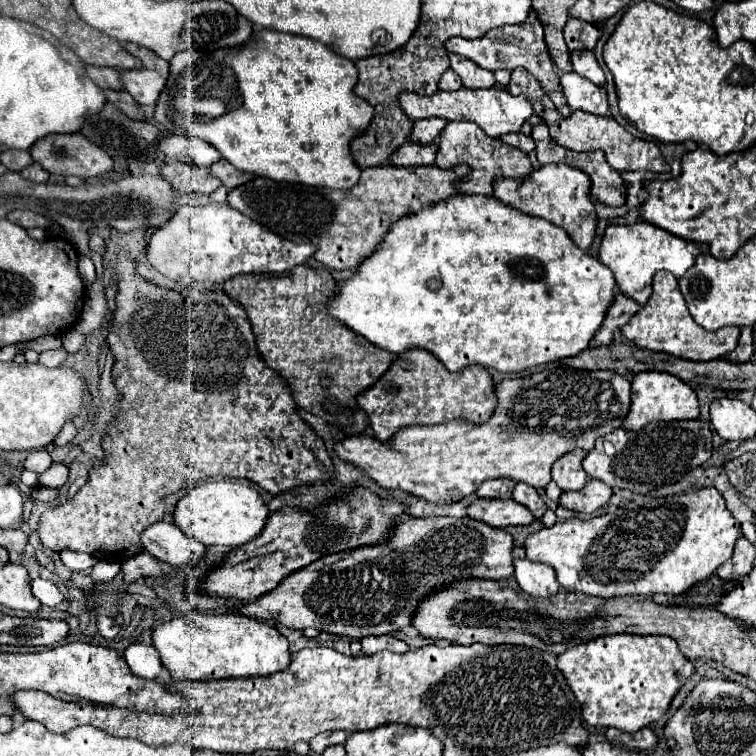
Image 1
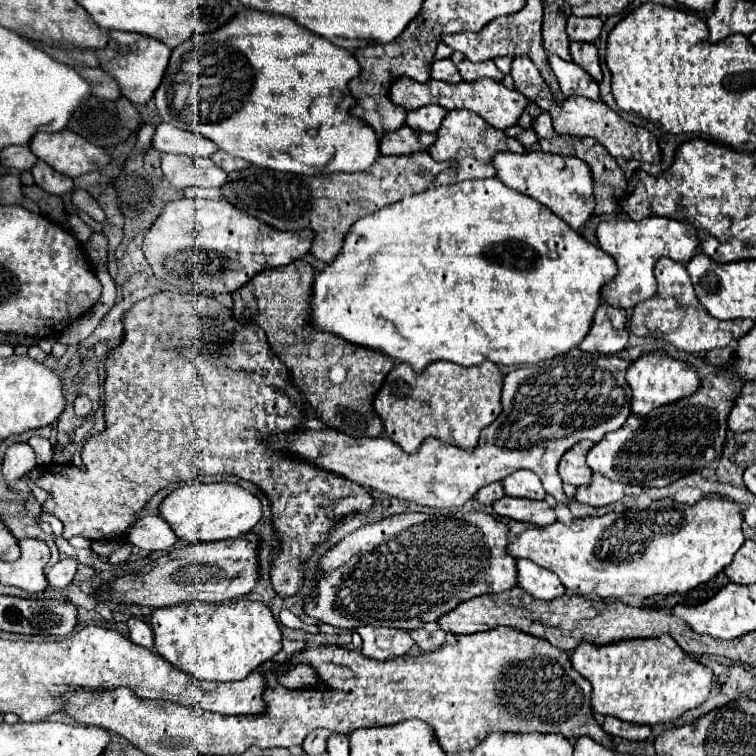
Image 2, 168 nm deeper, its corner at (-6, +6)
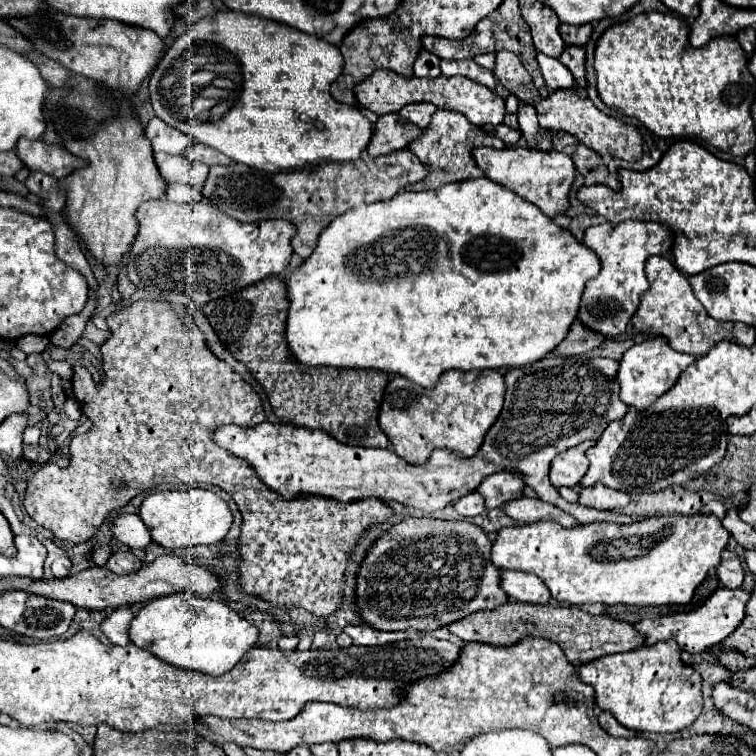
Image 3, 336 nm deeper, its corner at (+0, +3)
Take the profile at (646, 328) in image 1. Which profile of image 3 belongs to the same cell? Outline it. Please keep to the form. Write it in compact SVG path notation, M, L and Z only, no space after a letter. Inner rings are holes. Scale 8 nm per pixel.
M665 255L649 257L645 263L645 275L647 275L651 287L641 297L641 305L631 319L633 329L647 333L647 335L665 337L669 341L671 349L675 349L679 353L691 353L695 357L707 355L723 339L739 345L753 345L753 341L755 341L753 325L739 322L723 323L723 321L715 321L715 319L707 317L707 311L703 309L703 305L699 305L697 297L693 295L687 277L675 267L675 263L669 257L665 257Z

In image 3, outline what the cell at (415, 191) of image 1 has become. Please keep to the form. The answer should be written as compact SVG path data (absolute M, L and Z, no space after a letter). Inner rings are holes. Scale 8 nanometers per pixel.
M409 149L381 155L377 159L363 157L351 163L325 163L313 169L291 173L267 173L241 163L229 167L211 167L207 185L203 187L203 199L223 209L229 217L255 223L263 219L289 219L297 225L299 233L293 237L293 249L303 259L315 251L319 233L327 229L331 219L357 207L357 203L375 203L395 197L407 185L423 181L427 177L427 165L423 165Z

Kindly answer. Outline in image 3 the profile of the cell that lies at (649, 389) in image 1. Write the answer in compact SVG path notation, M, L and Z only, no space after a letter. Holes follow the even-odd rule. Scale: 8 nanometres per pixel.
M665 337L649 339L639 345L633 345L623 353L623 359L619 361L619 385L621 385L621 401L635 407L635 409L647 409L653 401L657 401L663 393L667 393L679 375L695 361L695 357L679 353L667 345Z

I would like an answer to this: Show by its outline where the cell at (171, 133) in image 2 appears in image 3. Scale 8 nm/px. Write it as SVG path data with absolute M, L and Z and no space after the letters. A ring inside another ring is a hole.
M153 117L149 121L149 125L145 129L145 137L151 141L151 147L155 153L163 151L163 153L171 153L171 155L183 155L193 145L193 139L187 133L165 125L157 117Z

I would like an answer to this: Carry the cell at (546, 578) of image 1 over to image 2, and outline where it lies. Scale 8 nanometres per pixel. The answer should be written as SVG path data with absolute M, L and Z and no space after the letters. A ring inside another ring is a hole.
M525 560L517 562L517 582L527 594L537 600L553 600L565 594L561 580L553 572L541 570L541 566Z

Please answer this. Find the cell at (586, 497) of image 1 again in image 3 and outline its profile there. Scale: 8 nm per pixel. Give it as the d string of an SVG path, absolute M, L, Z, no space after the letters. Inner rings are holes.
M593 485L593 487L581 487L579 491L579 505L593 507L593 509L615 509L629 503L629 495L621 493L617 489L605 487L605 485Z

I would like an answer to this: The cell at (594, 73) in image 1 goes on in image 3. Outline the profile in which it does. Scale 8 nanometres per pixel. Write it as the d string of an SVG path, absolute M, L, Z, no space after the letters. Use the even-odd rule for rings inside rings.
M567 45L563 55L559 57L559 61L573 73L577 87L585 89L587 87L587 79L585 79L585 47Z

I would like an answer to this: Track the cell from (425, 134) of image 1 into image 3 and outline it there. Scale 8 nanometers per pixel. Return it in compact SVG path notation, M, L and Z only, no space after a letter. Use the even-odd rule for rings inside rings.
M411 103L411 105L405 105L399 111L399 115L403 117L403 121L411 121L413 125L425 129L435 111L437 111L437 107L431 105L431 103Z

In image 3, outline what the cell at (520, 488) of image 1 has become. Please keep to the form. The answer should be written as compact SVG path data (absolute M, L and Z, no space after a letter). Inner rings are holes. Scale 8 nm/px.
M495 473L483 479L477 491L485 497L485 507L501 507L507 501L523 497L523 479L517 473Z

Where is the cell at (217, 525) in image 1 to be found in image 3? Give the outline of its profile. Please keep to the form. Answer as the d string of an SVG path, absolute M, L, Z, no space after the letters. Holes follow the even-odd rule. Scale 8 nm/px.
M203 487L151 493L141 503L139 517L149 527L153 541L167 549L191 547L191 545L215 545L221 539L225 539L225 535L233 525L233 515L227 503L217 493Z

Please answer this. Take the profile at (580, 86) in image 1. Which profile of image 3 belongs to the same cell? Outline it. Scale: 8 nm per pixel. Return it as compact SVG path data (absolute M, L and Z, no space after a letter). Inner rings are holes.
M539 53L537 61L539 61L539 69L545 77L545 83L551 91L573 89L575 87L575 79L571 77L571 71L559 59L553 59L553 57L547 57L547 55Z

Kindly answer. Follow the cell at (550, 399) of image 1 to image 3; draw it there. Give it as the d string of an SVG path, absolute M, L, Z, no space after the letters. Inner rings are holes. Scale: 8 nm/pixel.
M549 355L537 363L509 369L505 373L505 383L507 393L503 411L485 435L483 445L471 459L457 457L447 449L437 449L431 453L427 463L407 465L391 449L359 449L339 445L339 441L327 437L327 433L319 429L303 429L297 425L281 425L269 421L255 427L223 425L215 431L213 441L225 451L245 459L257 471L259 479L285 499L293 499L299 493L333 497L337 501L375 497L381 501L397 501L401 505L433 513L475 491L483 477L499 471L513 471L521 475L525 485L537 491L539 499L573 515L577 523L635 521L611 511L573 505L559 495L559 491L547 477L549 465L555 455L579 445L581 441L597 441L611 421L625 417L627 405L623 405L623 401L619 399L617 361L585 355Z

